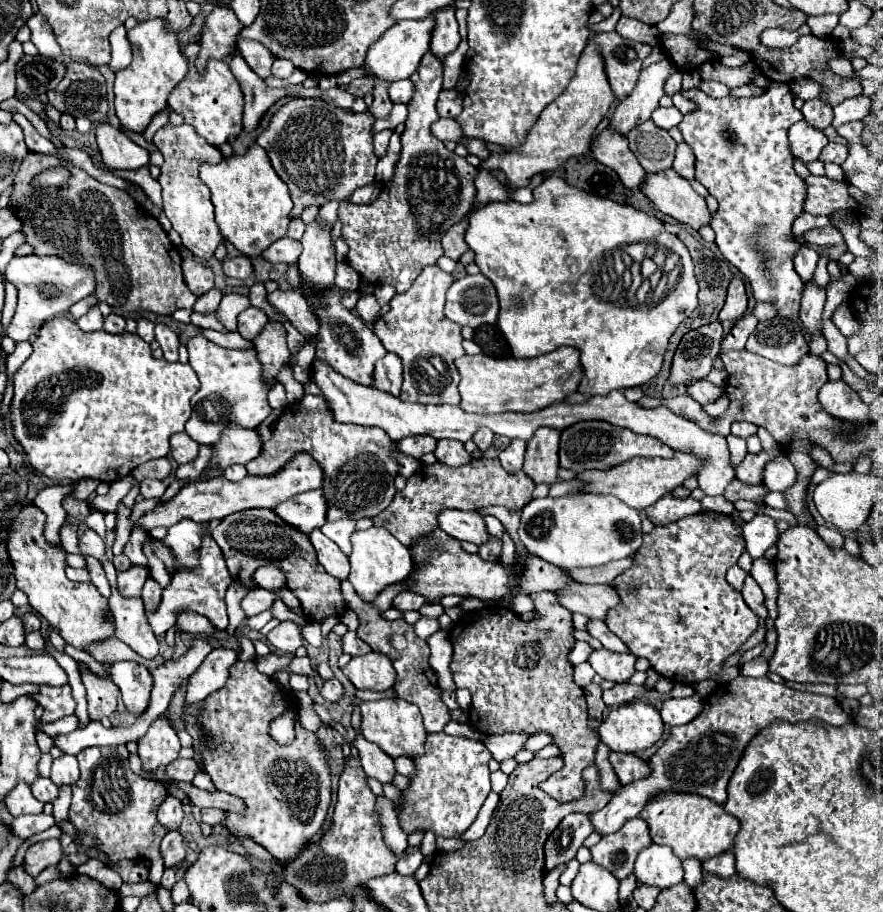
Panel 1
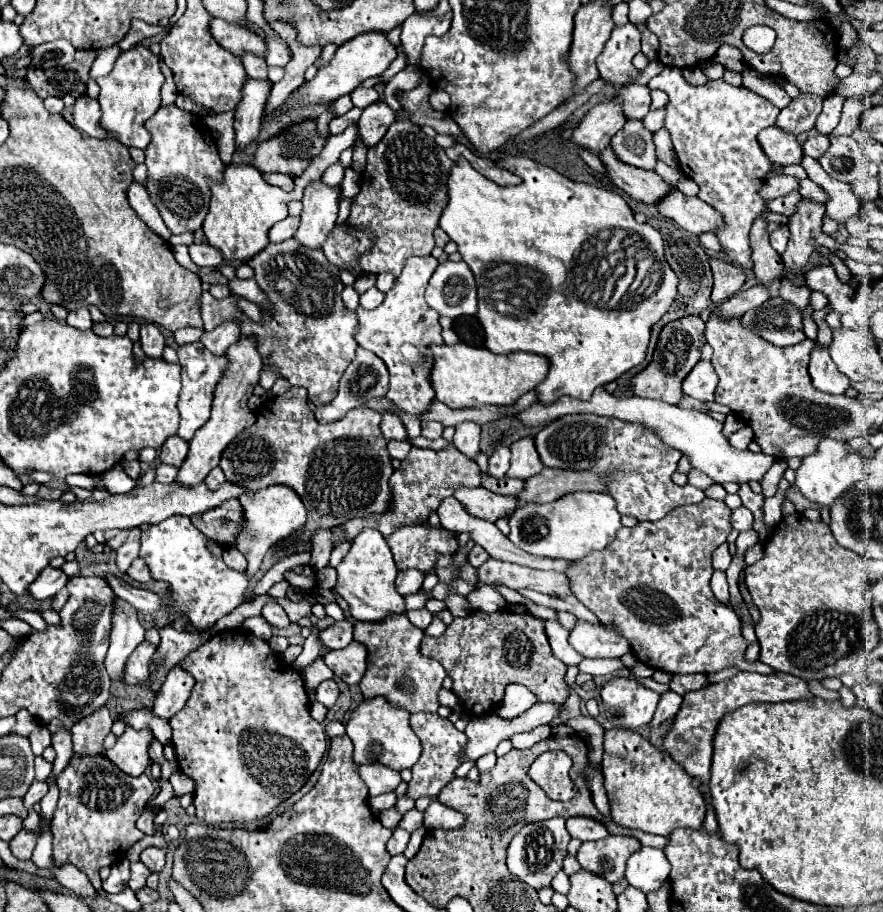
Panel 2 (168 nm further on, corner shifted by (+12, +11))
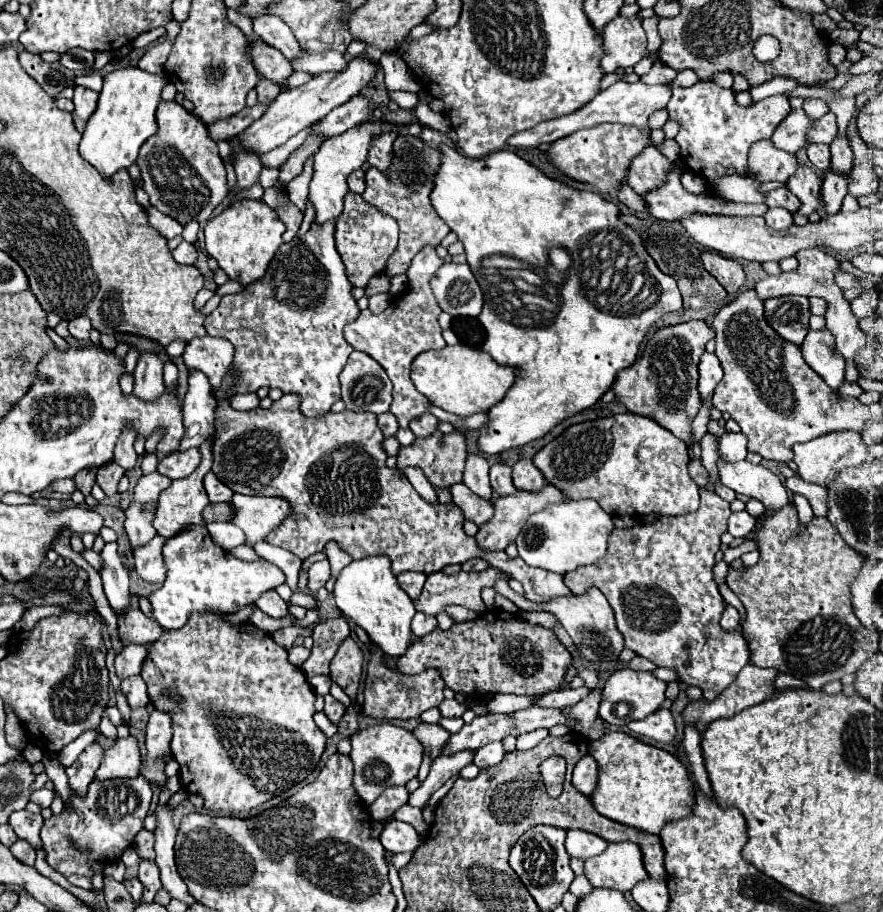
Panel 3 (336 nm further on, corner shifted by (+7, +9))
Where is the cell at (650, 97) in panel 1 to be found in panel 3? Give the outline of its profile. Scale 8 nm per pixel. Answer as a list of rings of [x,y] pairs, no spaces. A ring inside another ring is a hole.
[[[599,124],[593,128],[577,130],[565,138],[553,142],[547,150],[547,160],[567,178],[587,182],[599,188],[601,194],[617,192],[627,182],[627,170],[631,160],[649,146],[645,134],[625,124]]]

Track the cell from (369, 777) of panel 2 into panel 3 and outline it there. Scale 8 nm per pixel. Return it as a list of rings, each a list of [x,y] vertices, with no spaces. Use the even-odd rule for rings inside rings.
[[[399,786],[399,788],[387,788],[371,806],[367,806],[371,820],[389,820],[393,818],[393,814],[407,804],[409,792],[407,788]]]

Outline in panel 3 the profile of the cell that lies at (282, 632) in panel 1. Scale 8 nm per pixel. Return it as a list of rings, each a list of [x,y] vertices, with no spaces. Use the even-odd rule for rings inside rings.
[[[275,590],[261,594],[261,598],[255,602],[255,606],[271,618],[285,618],[287,616],[287,602]]]

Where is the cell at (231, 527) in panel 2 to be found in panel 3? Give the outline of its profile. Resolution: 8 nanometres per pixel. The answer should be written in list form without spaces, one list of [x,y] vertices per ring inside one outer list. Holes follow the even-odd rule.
[[[209,504],[203,512],[205,522],[229,522],[233,516],[231,504]]]

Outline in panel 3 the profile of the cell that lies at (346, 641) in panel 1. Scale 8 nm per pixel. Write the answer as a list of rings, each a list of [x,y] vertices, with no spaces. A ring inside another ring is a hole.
[[[343,616],[321,620],[313,630],[315,646],[311,650],[311,656],[305,660],[301,670],[307,678],[313,674],[329,674],[329,664],[339,648],[339,644],[351,634],[349,624]]]

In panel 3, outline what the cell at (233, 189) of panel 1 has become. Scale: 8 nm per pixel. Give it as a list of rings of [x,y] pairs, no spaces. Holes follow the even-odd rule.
[[[237,202],[225,208],[219,216],[207,222],[205,230],[205,252],[217,260],[219,268],[225,270],[229,280],[237,280],[241,286],[249,286],[261,280],[283,244],[285,224],[277,218],[277,212],[265,202]]]

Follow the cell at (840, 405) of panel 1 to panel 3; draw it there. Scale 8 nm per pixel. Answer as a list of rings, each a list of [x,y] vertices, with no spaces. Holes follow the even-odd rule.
[[[827,328],[809,330],[799,348],[805,362],[827,382],[827,386],[837,390],[845,376],[845,358],[837,354],[833,334],[829,334]]]

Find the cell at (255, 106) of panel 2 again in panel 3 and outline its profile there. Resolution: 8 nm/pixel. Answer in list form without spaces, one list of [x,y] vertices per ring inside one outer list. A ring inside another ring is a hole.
[[[243,150],[241,154],[237,154],[233,166],[235,166],[235,172],[237,172],[237,186],[241,190],[247,190],[253,184],[257,184],[259,172],[263,168],[259,156],[257,154],[249,154],[247,150]]]

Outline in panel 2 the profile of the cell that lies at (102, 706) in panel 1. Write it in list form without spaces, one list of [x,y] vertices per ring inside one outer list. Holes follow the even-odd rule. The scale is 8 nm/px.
[[[98,708],[90,716],[84,716],[84,720],[78,720],[72,726],[72,742],[74,742],[74,752],[78,756],[84,754],[100,754],[104,752],[104,738],[110,732],[114,720],[108,714],[108,708]]]

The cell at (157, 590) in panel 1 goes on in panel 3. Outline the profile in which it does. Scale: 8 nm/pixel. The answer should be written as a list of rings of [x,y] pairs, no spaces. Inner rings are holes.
[[[159,534],[149,540],[143,546],[133,548],[133,556],[135,556],[135,570],[137,574],[147,580],[147,582],[165,582],[165,562],[163,562],[163,546],[165,546],[165,538],[161,538]]]

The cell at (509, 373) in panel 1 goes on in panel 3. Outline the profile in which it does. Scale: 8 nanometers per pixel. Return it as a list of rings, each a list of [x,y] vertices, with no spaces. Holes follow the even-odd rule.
[[[461,318],[455,324],[455,332],[459,336],[459,342],[465,344],[455,344],[455,346],[445,346],[441,350],[429,350],[421,352],[413,364],[411,364],[411,380],[415,388],[433,404],[443,408],[445,412],[451,412],[455,416],[471,416],[479,412],[487,412],[491,406],[499,404],[507,390],[515,382],[515,370],[509,366],[497,364],[487,352],[477,350],[483,344],[485,332],[479,324],[477,318]]]

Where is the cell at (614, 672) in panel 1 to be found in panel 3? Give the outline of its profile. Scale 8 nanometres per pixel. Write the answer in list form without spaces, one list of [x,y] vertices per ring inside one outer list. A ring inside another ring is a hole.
[[[597,588],[587,590],[583,596],[557,596],[549,602],[543,602],[543,604],[533,602],[533,606],[529,606],[529,610],[551,612],[565,626],[565,630],[569,632],[571,640],[581,650],[581,654],[591,662],[617,660],[619,652],[623,650],[623,636],[615,626],[613,608],[611,608],[609,600],[605,598],[605,594]]]

